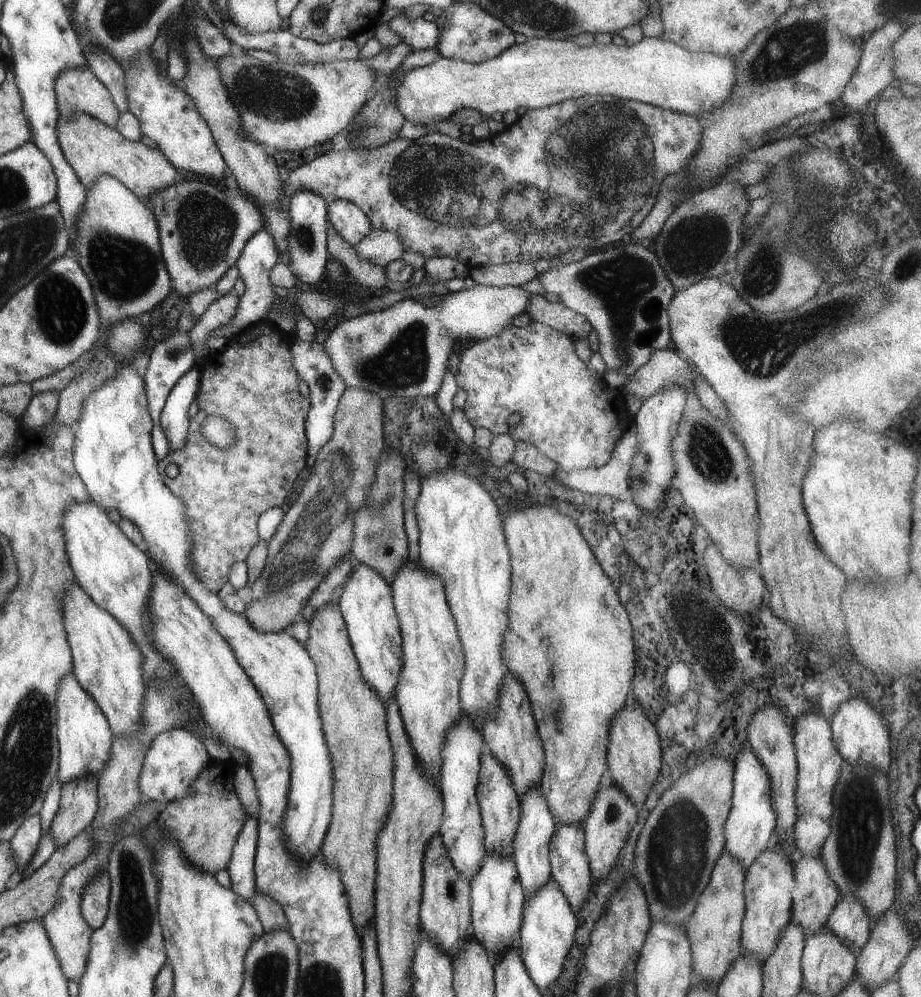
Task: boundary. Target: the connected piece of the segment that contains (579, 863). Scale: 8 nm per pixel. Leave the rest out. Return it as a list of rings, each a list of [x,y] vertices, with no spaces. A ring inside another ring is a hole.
[[[572,823],[571,825],[556,826],[549,842],[549,859],[552,867],[551,878],[558,883],[570,903],[571,909],[577,913],[580,908],[585,906],[584,902],[588,900],[593,877],[586,854],[585,830],[582,828],[582,824]]]

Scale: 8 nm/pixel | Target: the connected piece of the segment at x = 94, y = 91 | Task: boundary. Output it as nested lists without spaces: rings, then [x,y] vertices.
[[[90,68],[63,72],[56,79],[55,91],[60,117],[66,119],[75,111],[83,112],[116,128],[120,112],[110,91]]]

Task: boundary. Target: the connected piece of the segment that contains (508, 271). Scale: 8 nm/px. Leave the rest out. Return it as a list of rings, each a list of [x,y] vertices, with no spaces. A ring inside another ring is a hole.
[[[514,261],[501,265],[490,265],[470,268],[469,276],[475,284],[489,287],[503,287],[512,285],[521,287],[537,276],[534,262],[525,263]]]

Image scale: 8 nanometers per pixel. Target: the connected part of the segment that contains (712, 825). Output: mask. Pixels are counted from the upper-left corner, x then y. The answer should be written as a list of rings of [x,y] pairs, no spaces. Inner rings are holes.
[[[710,758],[702,766],[694,766],[682,774],[668,790],[663,792],[658,804],[648,813],[646,823],[637,840],[634,855],[635,878],[643,888],[649,904],[652,921],[685,923],[696,909],[702,892],[710,881],[714,866],[724,851],[724,826],[732,808],[735,766],[724,758]]]

